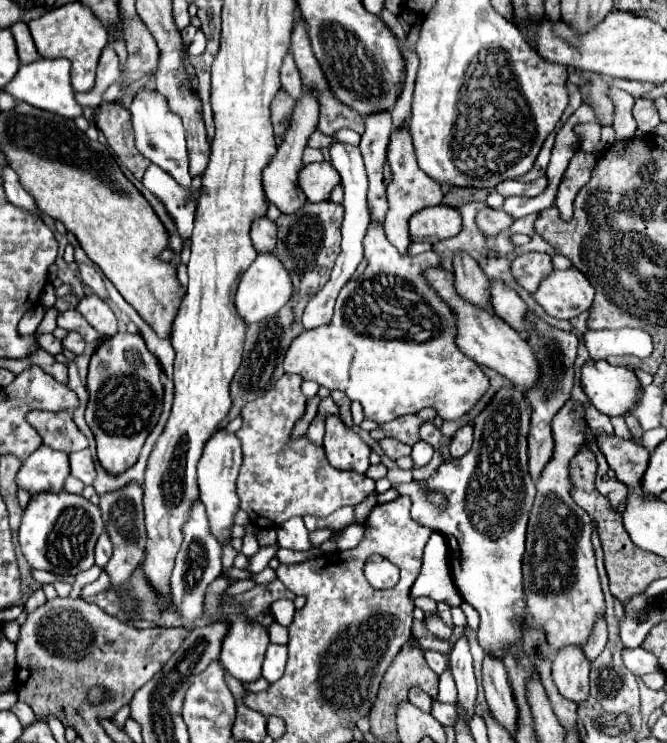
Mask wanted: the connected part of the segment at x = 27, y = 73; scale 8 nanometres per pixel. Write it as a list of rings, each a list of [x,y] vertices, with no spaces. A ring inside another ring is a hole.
[[[38,59],[34,63],[22,65],[16,77],[12,79],[12,83],[6,85],[4,91],[8,91],[16,101],[26,101],[38,109],[52,111],[68,119],[82,115],[82,107],[76,103],[74,89],[70,85],[70,61],[68,59]]]

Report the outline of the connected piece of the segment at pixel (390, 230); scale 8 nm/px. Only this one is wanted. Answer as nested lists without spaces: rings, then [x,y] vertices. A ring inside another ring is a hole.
[[[402,125],[398,129],[392,129],[392,137],[388,143],[388,153],[386,161],[392,171],[392,183],[386,187],[386,199],[388,199],[388,213],[384,217],[384,231],[388,241],[402,253],[406,255],[406,247],[410,245],[408,237],[408,219],[430,205],[440,205],[442,203],[442,189],[438,181],[432,181],[418,165],[416,165],[416,153],[412,149],[412,135],[408,133],[408,125]]]

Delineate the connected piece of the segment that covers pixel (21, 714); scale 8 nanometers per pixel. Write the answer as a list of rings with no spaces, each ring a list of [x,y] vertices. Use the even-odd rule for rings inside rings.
[[[18,701],[18,703],[12,707],[12,711],[16,713],[16,717],[20,719],[20,723],[22,723],[24,727],[28,727],[28,725],[34,721],[34,711],[32,711],[26,703],[22,703],[22,701]]]

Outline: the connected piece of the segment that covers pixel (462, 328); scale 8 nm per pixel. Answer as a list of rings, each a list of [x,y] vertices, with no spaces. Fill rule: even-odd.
[[[444,267],[426,269],[424,279],[428,281],[428,285],[432,285],[432,289],[436,289],[436,293],[440,293],[440,297],[444,297],[444,303],[456,313],[456,329],[458,329],[456,345],[466,357],[470,357],[472,361],[476,361],[480,365],[496,369],[500,375],[504,375],[510,383],[514,383],[518,387],[530,389],[536,385],[536,381],[538,381],[536,355],[530,349],[530,345],[526,343],[526,339],[520,337],[520,333],[516,329],[512,329],[508,323],[504,323],[492,311],[480,309],[480,307],[472,305],[470,301],[464,301],[464,297],[460,297],[456,293],[454,275],[450,271],[446,271]]]

